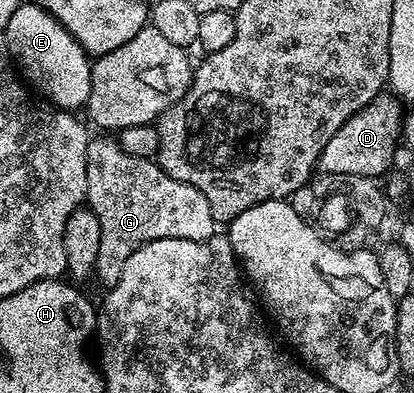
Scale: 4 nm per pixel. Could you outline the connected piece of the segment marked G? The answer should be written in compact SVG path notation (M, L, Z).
M113 136L94 137L87 148L86 203L100 222L99 256L95 274L106 287L121 278L123 264L132 252L151 240L186 238L208 242L214 237L215 219L211 204L199 188L169 178L156 161L122 150Z

